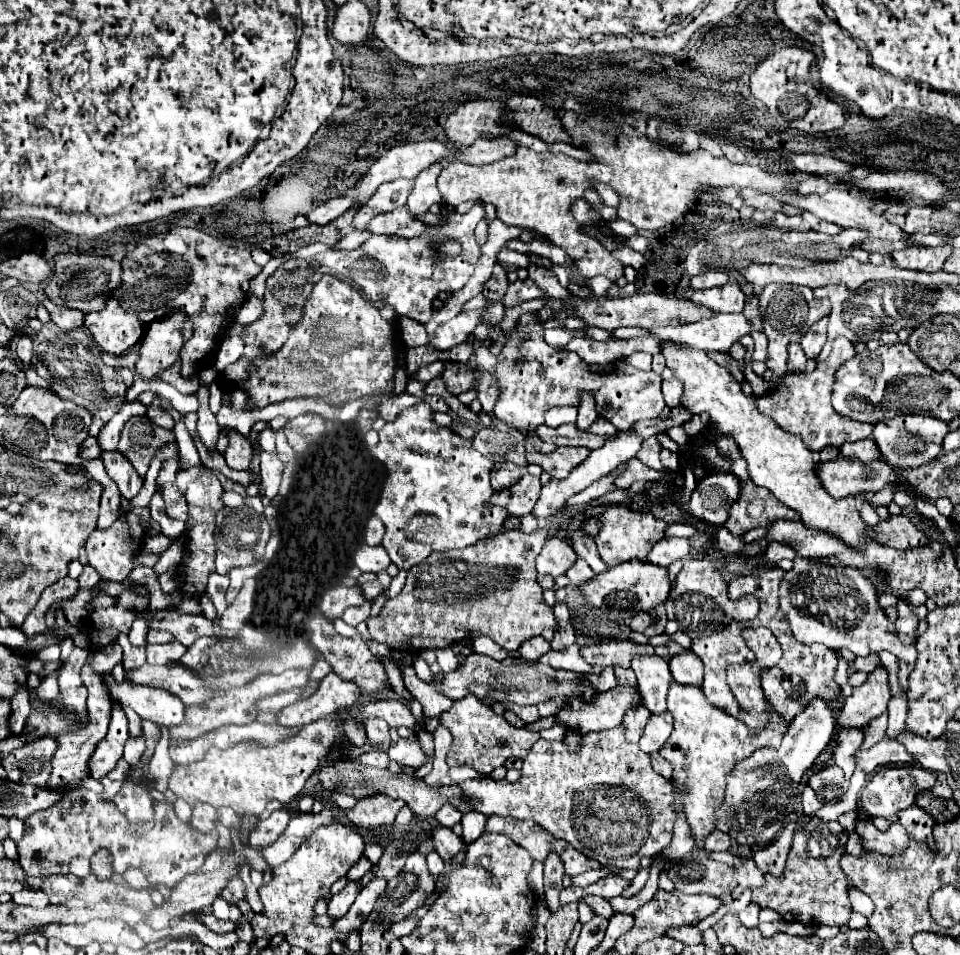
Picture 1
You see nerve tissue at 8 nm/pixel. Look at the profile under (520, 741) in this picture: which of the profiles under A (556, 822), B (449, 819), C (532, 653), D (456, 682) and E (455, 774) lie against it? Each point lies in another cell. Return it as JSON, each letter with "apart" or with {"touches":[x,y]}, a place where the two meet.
{"A":{"touches":[530,747]},"B":"apart","C":"apart","D":{"touches":[470,693]},"E":{"touches":[467,766]}}

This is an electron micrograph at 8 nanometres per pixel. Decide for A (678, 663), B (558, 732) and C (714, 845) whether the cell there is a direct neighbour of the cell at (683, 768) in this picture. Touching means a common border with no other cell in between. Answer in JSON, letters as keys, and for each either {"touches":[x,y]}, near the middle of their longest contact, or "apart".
{"A":{"touches":[686,684]},"B":"apart","C":{"touches":[705,838]}}

